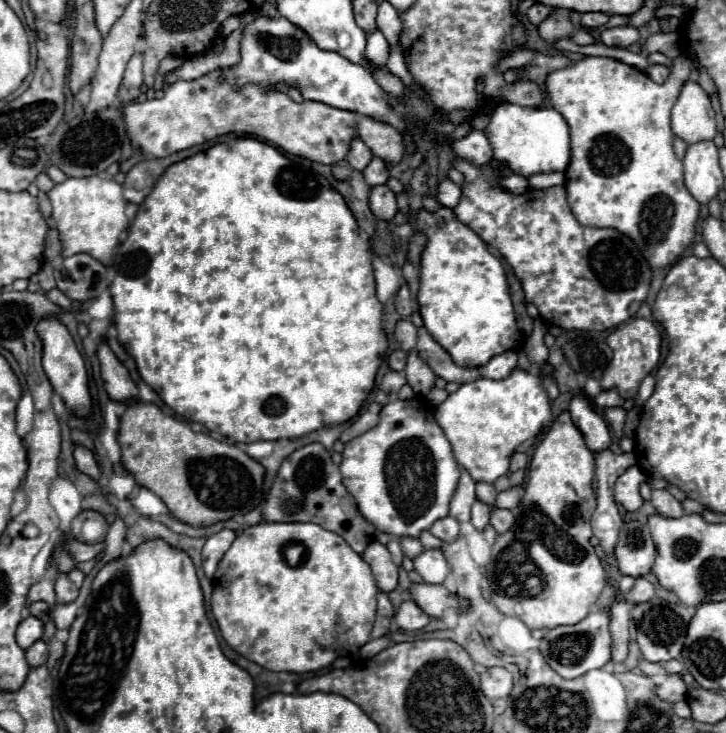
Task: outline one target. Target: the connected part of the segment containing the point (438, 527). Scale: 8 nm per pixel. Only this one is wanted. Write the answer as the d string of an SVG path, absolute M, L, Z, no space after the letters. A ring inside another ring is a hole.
M443 517L439 521L433 523L433 527L429 529L437 539L451 543L459 537L459 521L455 517Z

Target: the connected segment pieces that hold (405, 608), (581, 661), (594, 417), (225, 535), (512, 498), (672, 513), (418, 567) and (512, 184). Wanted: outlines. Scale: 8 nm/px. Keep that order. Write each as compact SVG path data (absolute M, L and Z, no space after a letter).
M405 601L395 613L395 623L403 631L417 631L429 623L429 615L415 601Z
M593 609L583 621L575 625L561 625L549 629L541 639L539 651L561 677L575 679L591 669L599 669L611 661L611 635L609 635L609 613Z
M573 397L569 413L571 413L573 423L577 425L577 429L583 433L587 447L593 453L609 449L611 439L609 439L607 423L599 413L595 413L591 401L587 401L585 397Z
M223 529L217 535L207 539L207 543L203 547L203 569L209 579L213 579L217 563L221 561L221 557L225 555L225 551L233 543L233 539L235 539L235 531L231 531L231 529Z
M511 487L507 491L501 491L497 495L497 507L501 509L515 509L519 505L521 499L521 489L519 487Z
M653 489L651 505L665 517L681 517L684 514L681 503L667 489Z
M427 549L413 559L415 571L423 577L425 583L443 583L449 575L449 563L439 549Z
M511 175L511 177L507 177L505 181L499 181L499 183L501 183L503 189L517 193L517 195L521 195L527 189L527 177L523 177L523 175Z

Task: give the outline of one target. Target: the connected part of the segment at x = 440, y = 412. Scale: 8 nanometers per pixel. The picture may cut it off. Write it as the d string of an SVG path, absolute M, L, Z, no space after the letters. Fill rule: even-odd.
M515 369L507 379L495 381L479 377L473 383L463 383L435 409L435 419L441 425L445 437L449 439L459 465L465 467L475 481L493 483L497 477L509 471L509 459L517 451L517 447L521 447L527 441L537 441L541 431L551 423L551 401L539 375Z

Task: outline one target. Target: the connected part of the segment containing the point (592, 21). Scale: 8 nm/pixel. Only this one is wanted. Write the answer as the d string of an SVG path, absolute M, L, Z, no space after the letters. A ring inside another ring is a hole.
M585 13L583 19L581 19L581 25L583 27L589 27L589 29L599 29L607 21L609 21L609 15L607 13Z

